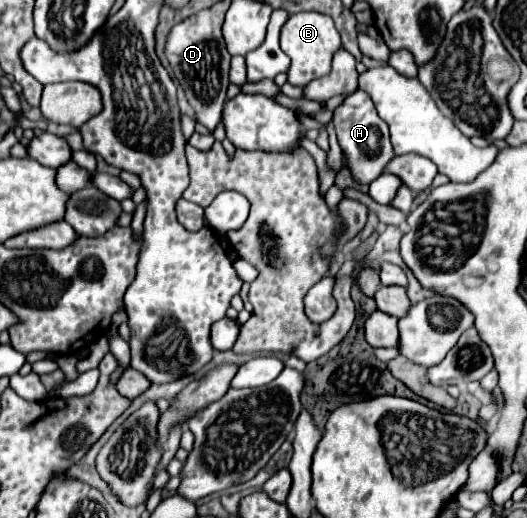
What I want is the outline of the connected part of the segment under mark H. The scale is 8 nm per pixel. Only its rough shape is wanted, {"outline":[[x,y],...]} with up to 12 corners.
{"outline":[[364,90],[332,112],[350,172],[370,184],[394,158]]}

